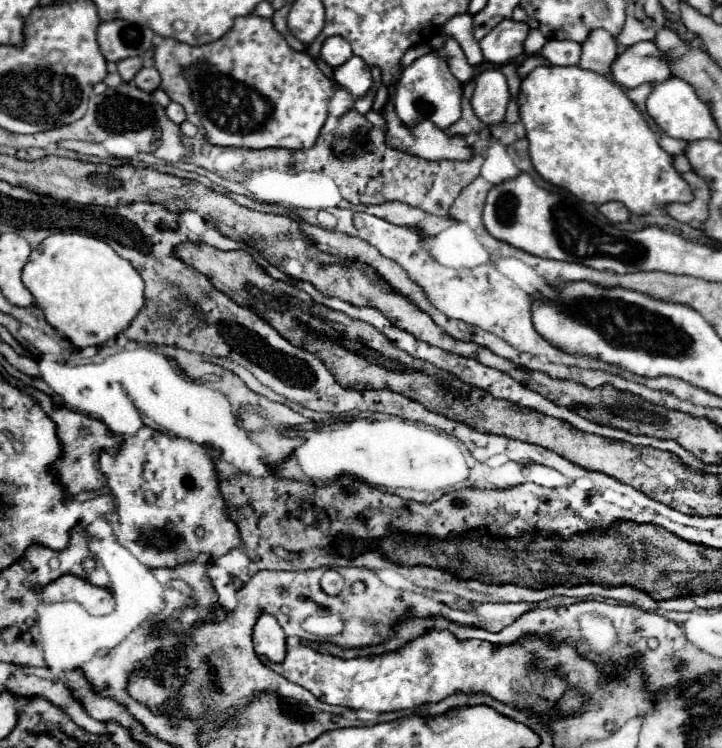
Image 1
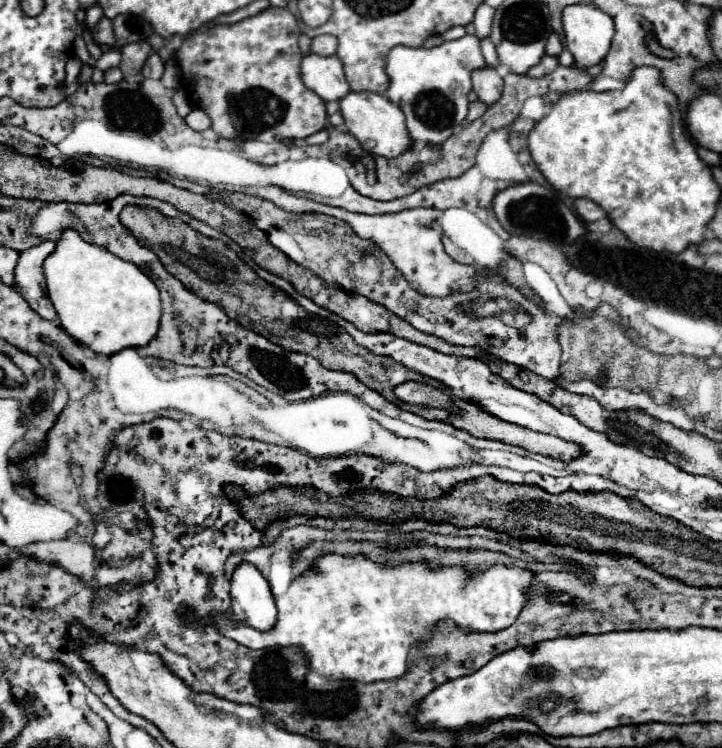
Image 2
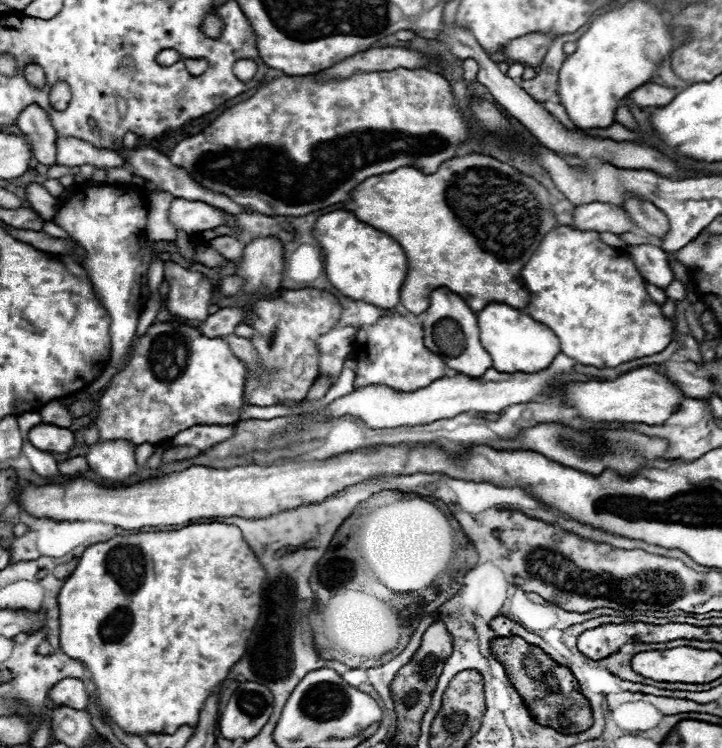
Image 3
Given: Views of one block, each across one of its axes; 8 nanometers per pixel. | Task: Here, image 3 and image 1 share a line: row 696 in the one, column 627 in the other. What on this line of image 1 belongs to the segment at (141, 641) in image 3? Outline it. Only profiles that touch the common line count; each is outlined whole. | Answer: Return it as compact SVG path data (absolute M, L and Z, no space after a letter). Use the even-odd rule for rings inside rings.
M536 66L522 80L516 102L526 128L532 164L550 184L596 206L612 200L622 202L632 214L646 214L654 206L662 208L666 202L690 202L694 198L690 186L674 168L672 156L660 148L658 134L652 132L644 116L612 78L578 66Z

